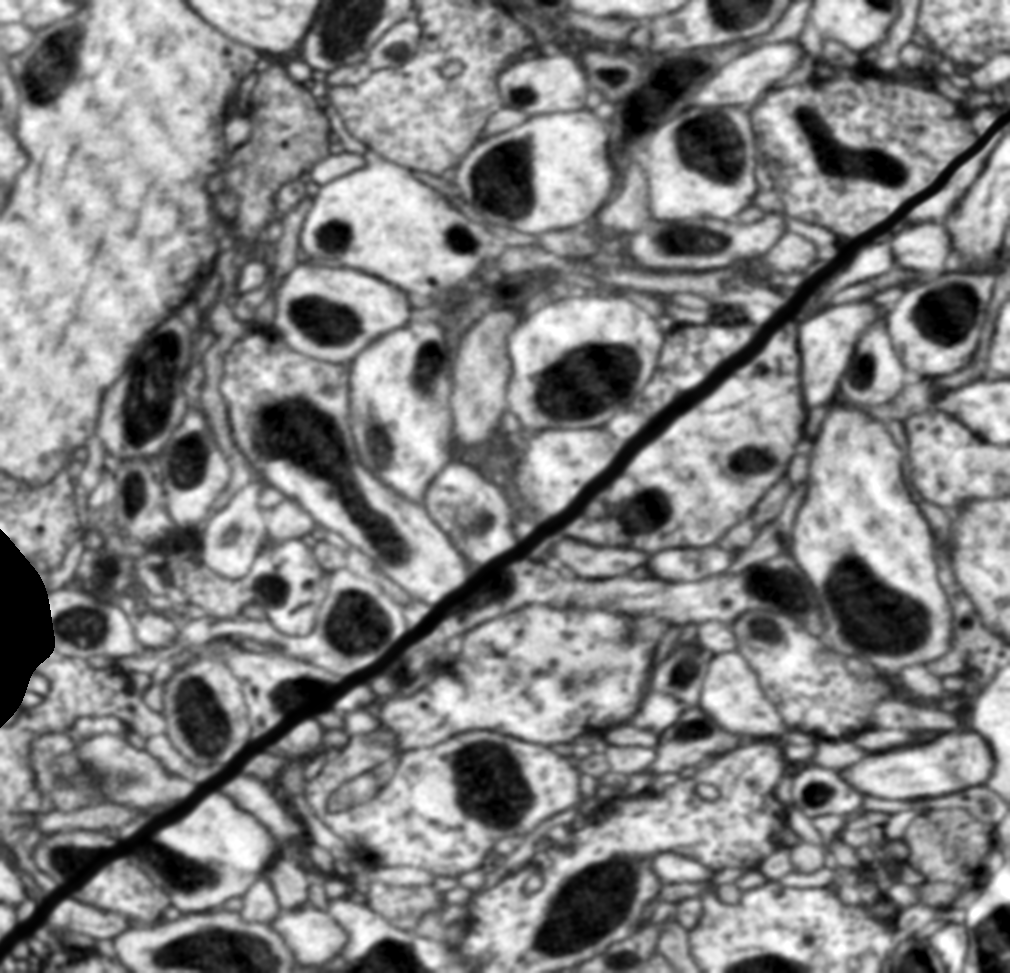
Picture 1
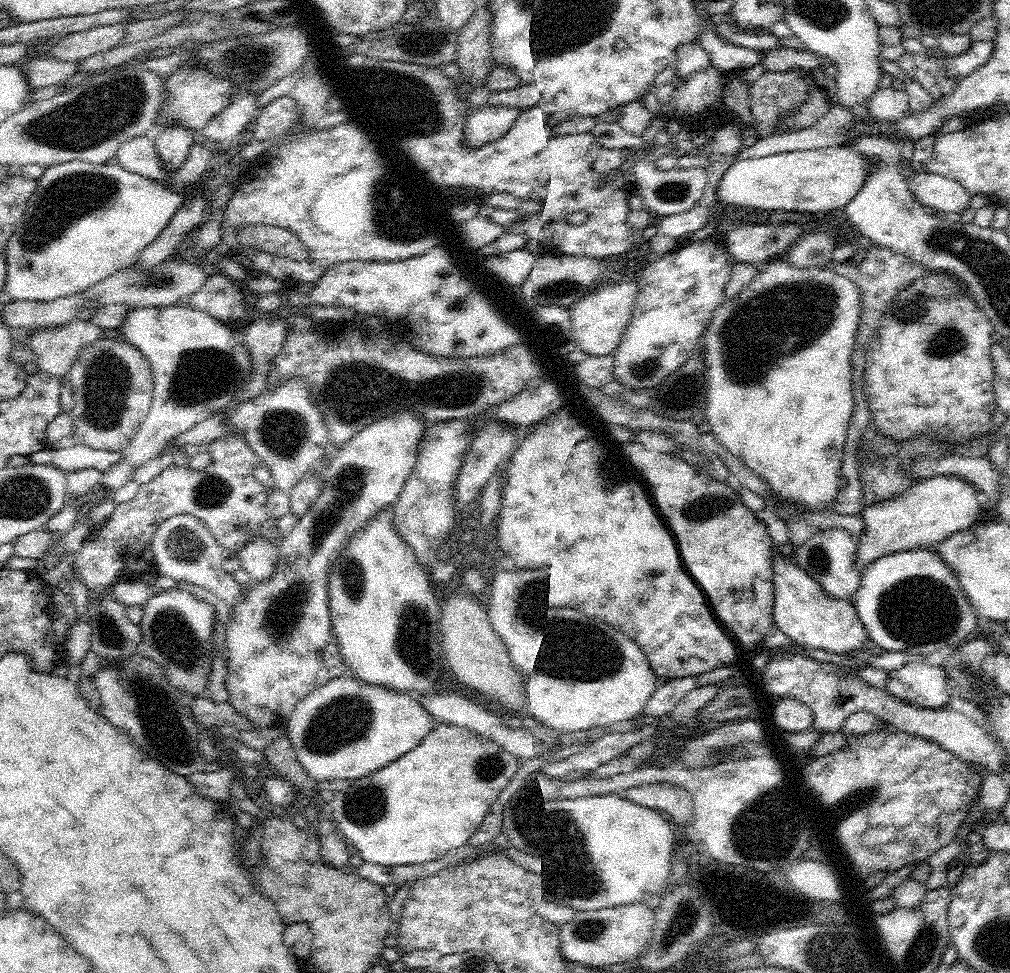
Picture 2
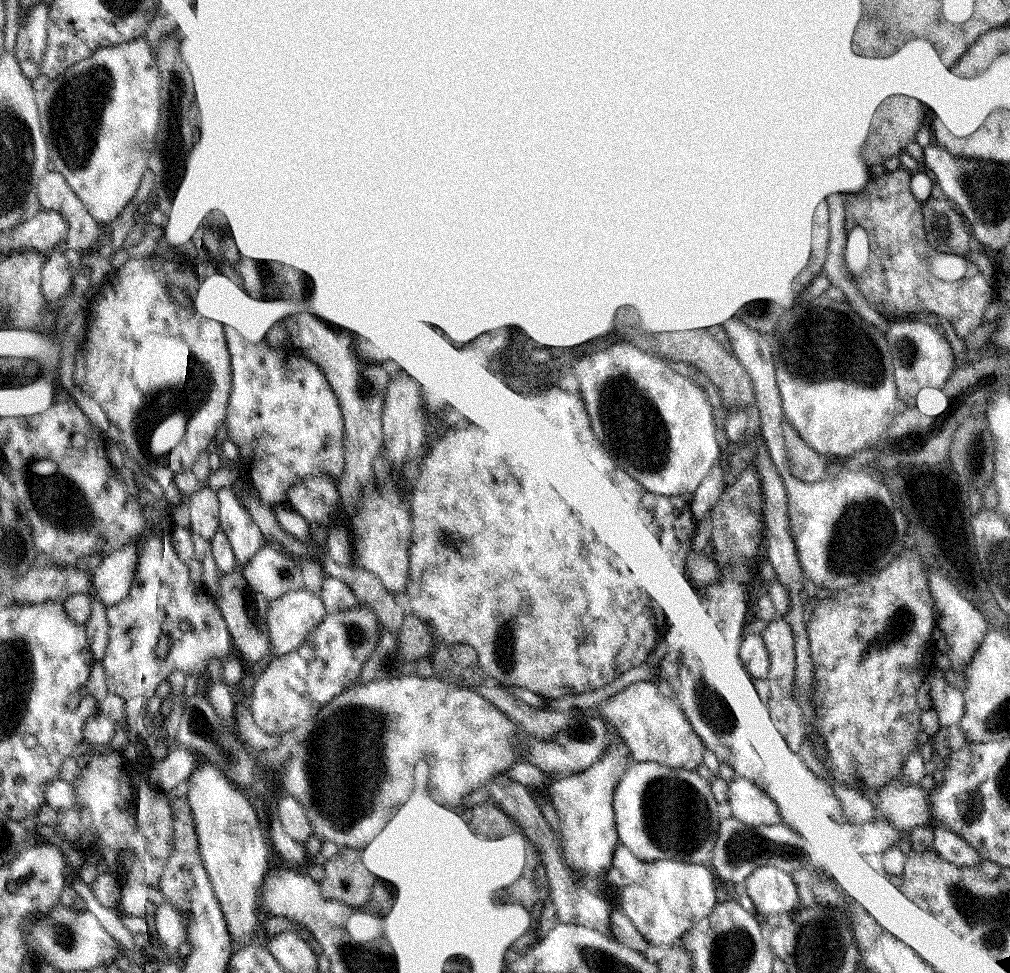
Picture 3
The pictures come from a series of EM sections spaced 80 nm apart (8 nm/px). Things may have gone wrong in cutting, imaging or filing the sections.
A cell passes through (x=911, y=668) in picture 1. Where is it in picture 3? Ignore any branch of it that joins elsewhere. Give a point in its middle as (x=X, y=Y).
(x=292, y=816)

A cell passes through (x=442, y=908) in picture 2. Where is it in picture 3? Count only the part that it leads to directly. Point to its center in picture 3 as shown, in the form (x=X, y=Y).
(x=895, y=265)

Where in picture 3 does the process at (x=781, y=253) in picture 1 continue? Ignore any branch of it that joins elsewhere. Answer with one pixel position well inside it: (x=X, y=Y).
(x=785, y=715)

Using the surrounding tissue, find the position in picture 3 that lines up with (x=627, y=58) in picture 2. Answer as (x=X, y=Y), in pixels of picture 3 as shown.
(x=48, y=741)

